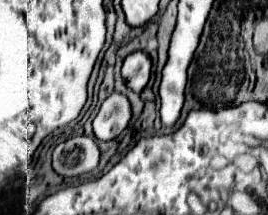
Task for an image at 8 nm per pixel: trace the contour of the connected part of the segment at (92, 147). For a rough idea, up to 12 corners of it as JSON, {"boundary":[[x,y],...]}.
{"boundary":[[77,135],[53,151],[53,169],[77,177],[99,165],[99,147]]}

